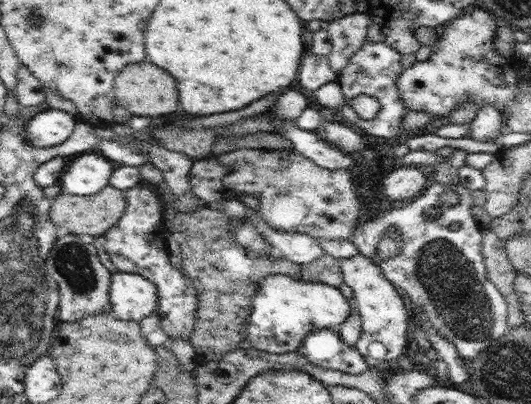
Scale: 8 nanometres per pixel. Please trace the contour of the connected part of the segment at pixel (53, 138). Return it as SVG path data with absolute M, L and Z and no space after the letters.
M44 110L35 114L25 127L25 142L33 148L50 148L65 142L73 133L78 118L63 110Z

